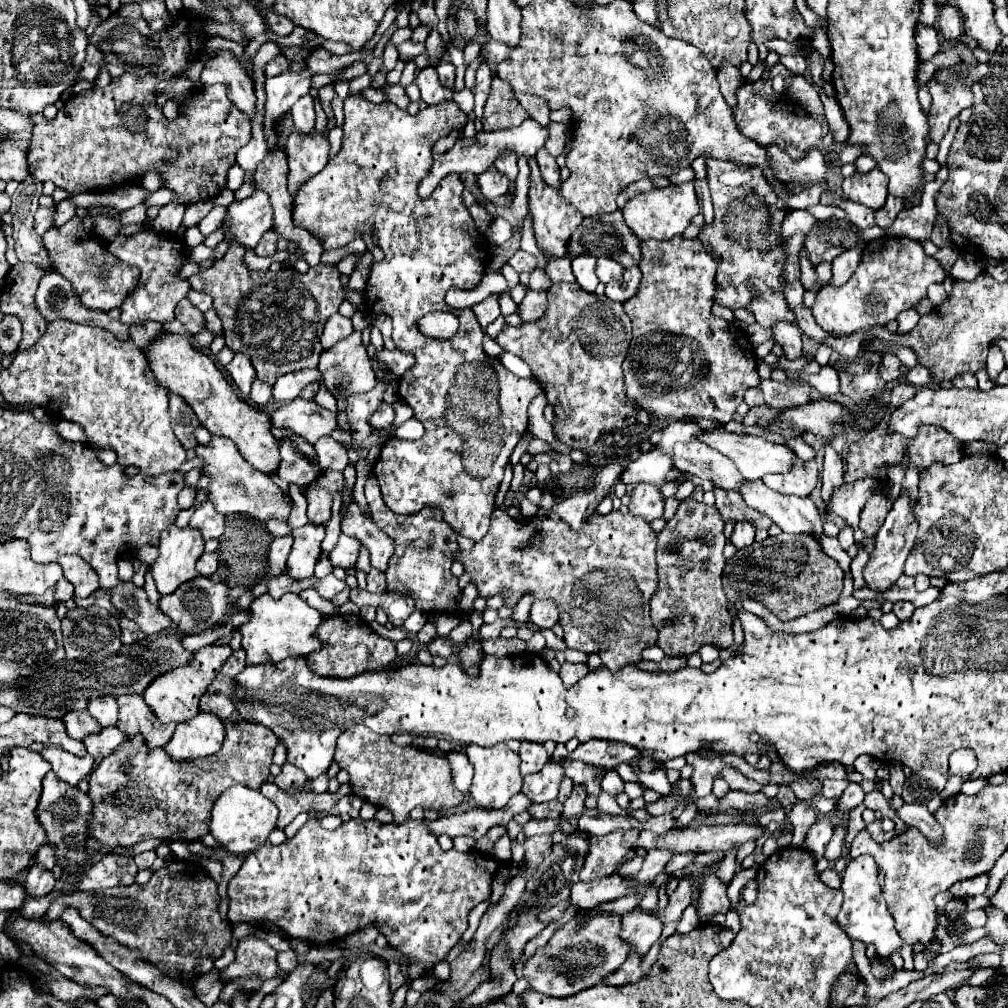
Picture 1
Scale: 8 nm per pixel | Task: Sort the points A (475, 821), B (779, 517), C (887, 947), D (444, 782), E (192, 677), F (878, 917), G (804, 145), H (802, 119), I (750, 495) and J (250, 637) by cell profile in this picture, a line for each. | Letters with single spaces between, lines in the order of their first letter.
A
B I
C F
D
E
G H
J

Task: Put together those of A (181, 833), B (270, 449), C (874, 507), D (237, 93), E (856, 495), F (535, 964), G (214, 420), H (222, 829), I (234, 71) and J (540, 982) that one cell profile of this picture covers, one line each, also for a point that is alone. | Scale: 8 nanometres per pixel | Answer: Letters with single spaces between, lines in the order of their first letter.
A
B G
C
D I
E
F J
H

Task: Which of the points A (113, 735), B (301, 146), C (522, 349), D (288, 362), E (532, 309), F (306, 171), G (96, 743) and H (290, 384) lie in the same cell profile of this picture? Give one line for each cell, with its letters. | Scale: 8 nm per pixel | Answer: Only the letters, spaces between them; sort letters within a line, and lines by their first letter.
A G
B F
C
D
E
H

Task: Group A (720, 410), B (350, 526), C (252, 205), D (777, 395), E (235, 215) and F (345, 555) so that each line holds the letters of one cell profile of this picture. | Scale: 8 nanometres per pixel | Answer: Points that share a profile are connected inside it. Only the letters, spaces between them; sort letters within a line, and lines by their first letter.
A
B
C E
D
F

